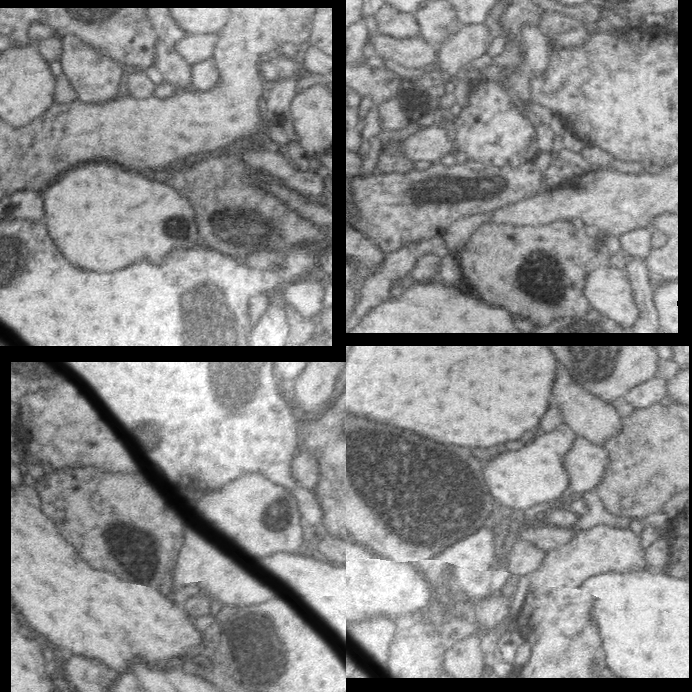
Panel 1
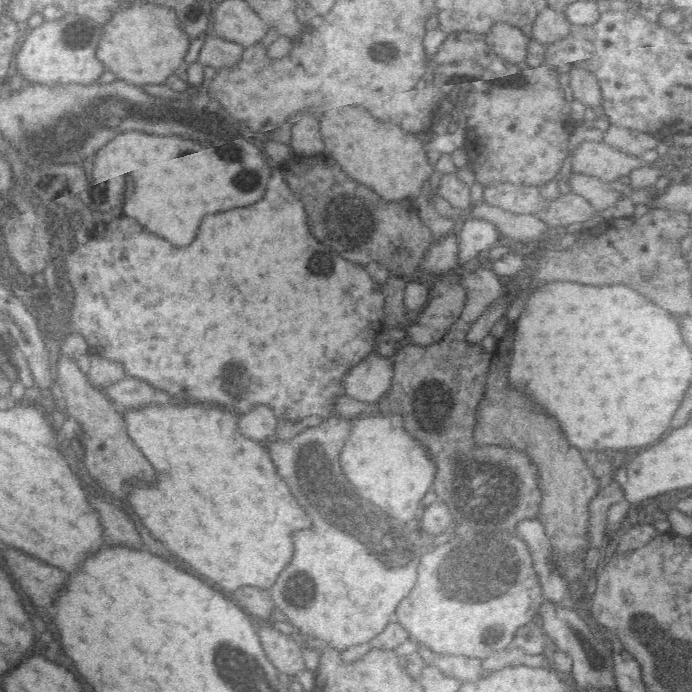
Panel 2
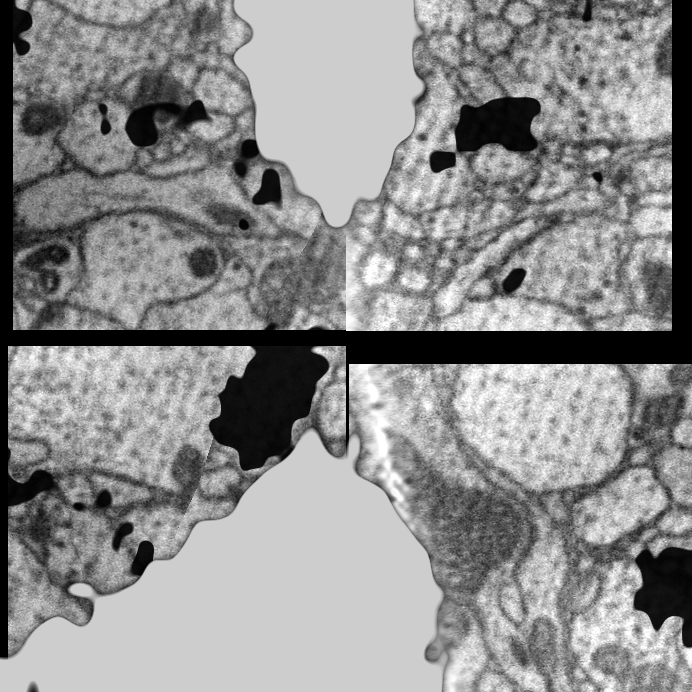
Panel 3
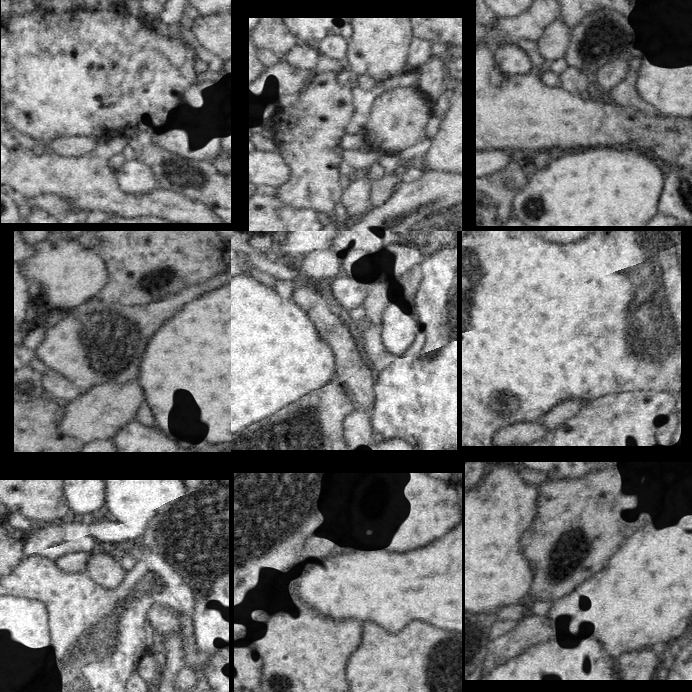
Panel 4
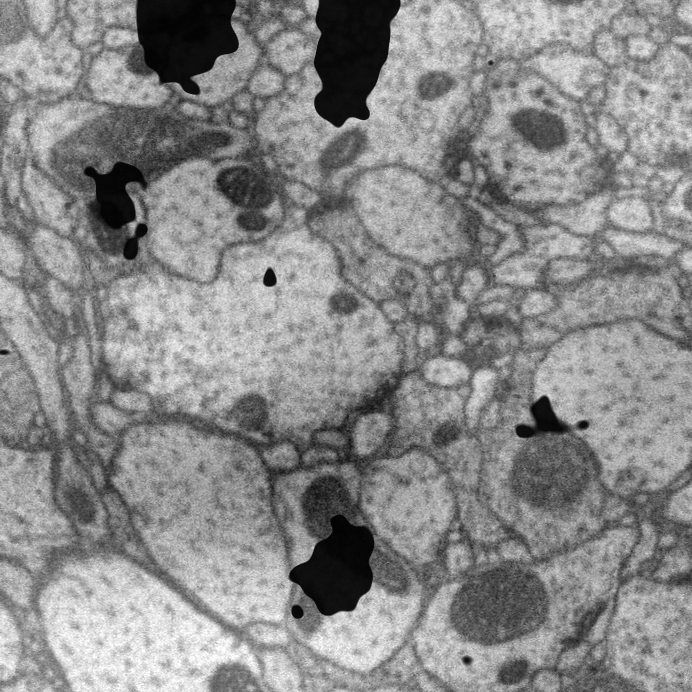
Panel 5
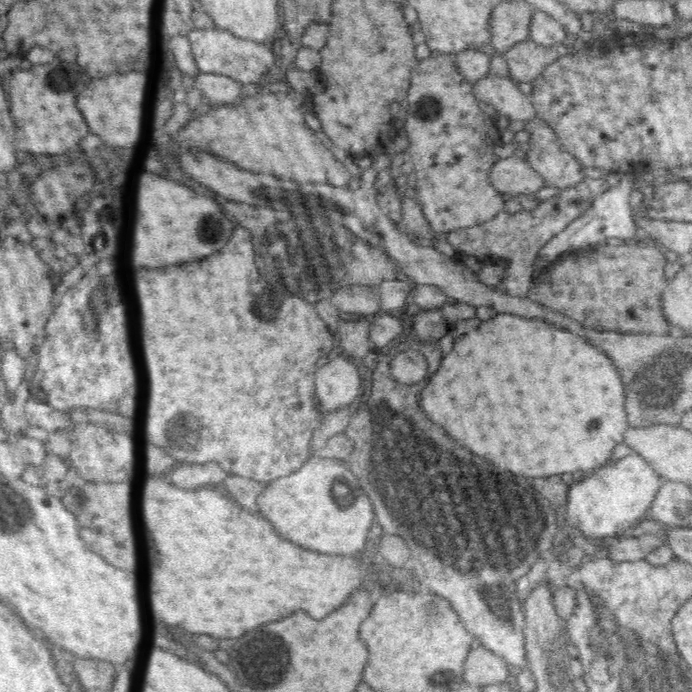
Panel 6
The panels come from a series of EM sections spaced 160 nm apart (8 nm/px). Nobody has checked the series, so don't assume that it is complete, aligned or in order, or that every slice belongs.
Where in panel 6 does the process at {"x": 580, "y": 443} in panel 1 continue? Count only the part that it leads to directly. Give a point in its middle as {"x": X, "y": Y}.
{"x": 674, "y": 506}

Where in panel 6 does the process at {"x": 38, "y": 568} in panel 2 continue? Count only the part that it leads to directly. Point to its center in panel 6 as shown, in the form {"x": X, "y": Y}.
{"x": 95, "y": 677}

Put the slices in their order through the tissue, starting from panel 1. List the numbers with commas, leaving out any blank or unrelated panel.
1, 4, 6, 3, 2, 5

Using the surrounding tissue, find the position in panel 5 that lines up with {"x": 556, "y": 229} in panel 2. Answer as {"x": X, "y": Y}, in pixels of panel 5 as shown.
{"x": 566, "y": 268}

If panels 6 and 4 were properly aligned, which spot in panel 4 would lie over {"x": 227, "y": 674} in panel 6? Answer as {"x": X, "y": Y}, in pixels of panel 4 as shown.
{"x": 481, "y": 651}

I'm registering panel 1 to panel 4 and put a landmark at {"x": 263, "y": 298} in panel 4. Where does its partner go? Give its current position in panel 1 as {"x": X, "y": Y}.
{"x": 419, "y": 308}

